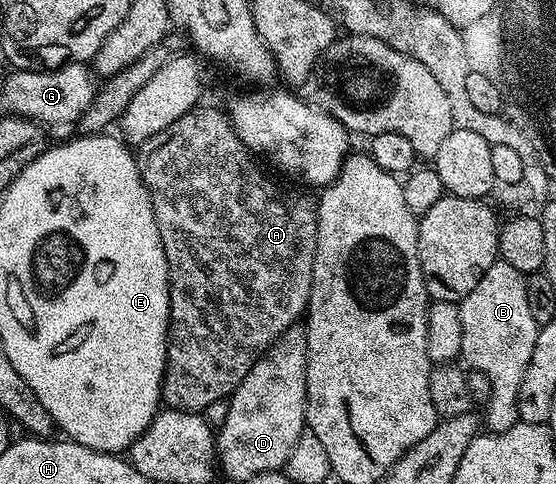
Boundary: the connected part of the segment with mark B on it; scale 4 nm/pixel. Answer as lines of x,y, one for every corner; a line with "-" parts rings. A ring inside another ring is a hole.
495,261
487,272
483,272
483,280
460,299
457,308
459,324
463,324
460,357
465,358
466,367
491,376
492,401
505,402
505,426
513,426
519,420
517,393
523,372
531,360
531,352
535,352
539,329
527,302
526,279
526,275
511,268
511,264

